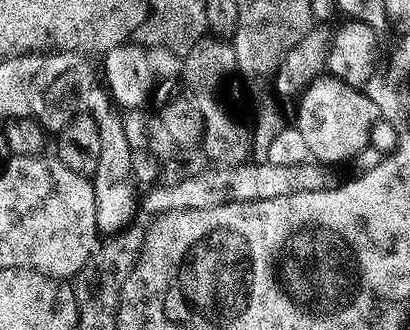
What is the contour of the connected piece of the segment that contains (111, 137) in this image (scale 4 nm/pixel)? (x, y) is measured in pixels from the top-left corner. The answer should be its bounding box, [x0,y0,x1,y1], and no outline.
[91,96,139,235]

